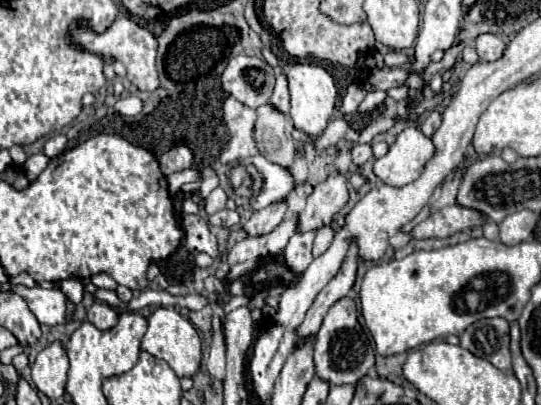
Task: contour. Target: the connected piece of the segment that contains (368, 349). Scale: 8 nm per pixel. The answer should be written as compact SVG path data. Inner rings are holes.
M341 298L331 306L331 310L327 312L321 324L321 330L315 336L313 348L315 348L315 356L313 356L315 376L335 386L357 384L375 366L373 340L357 322L357 308L351 298Z

